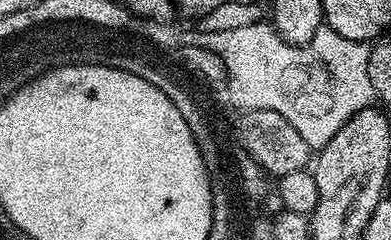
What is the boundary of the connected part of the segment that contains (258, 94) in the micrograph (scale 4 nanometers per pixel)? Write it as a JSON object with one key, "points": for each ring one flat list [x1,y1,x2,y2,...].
{"points":[[269,21,241,23,238,27,221,27,218,31,185,31,180,33,179,40,184,44,196,44,214,51,223,61,225,78,232,82,233,99,250,107,278,111,287,117,287,121,291,121,291,125,295,125,295,130,311,149,325,147,327,141,339,133,339,129,352,115,375,103,369,76,370,44,341,37,335,33,335,29,324,25,317,30,315,37,311,37,309,43,296,45,286,43]]}

